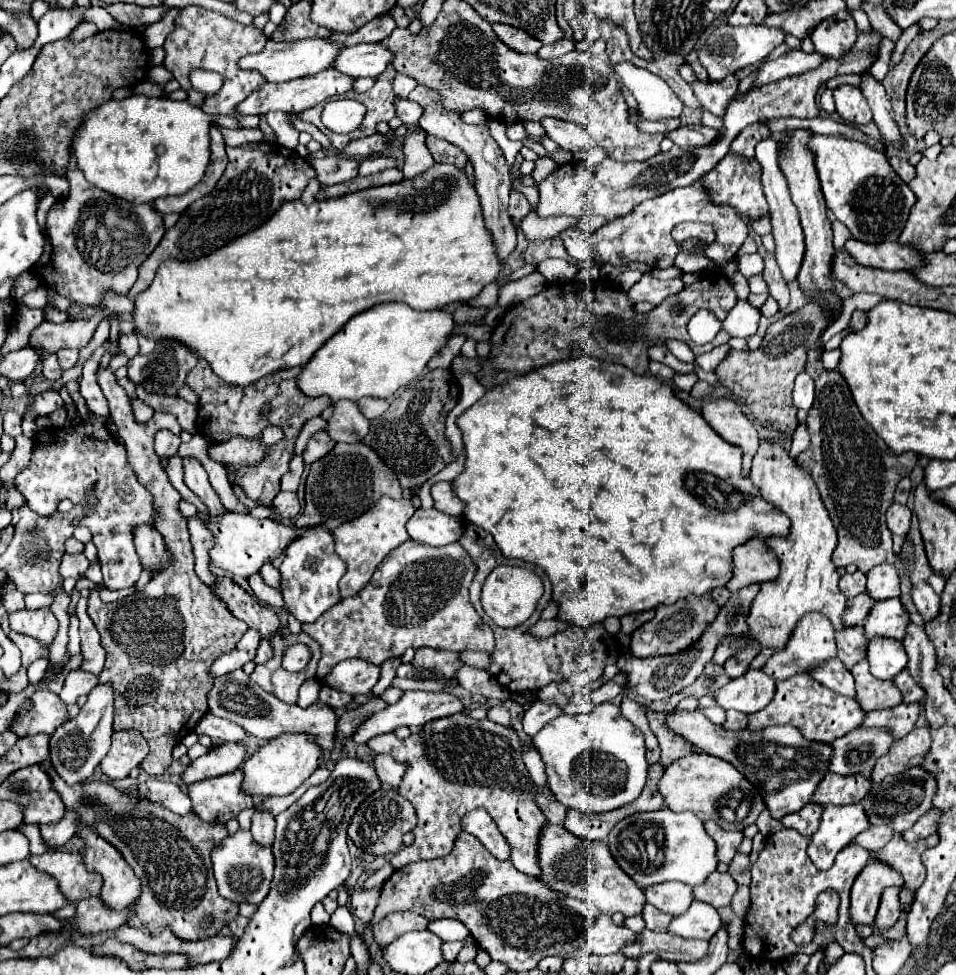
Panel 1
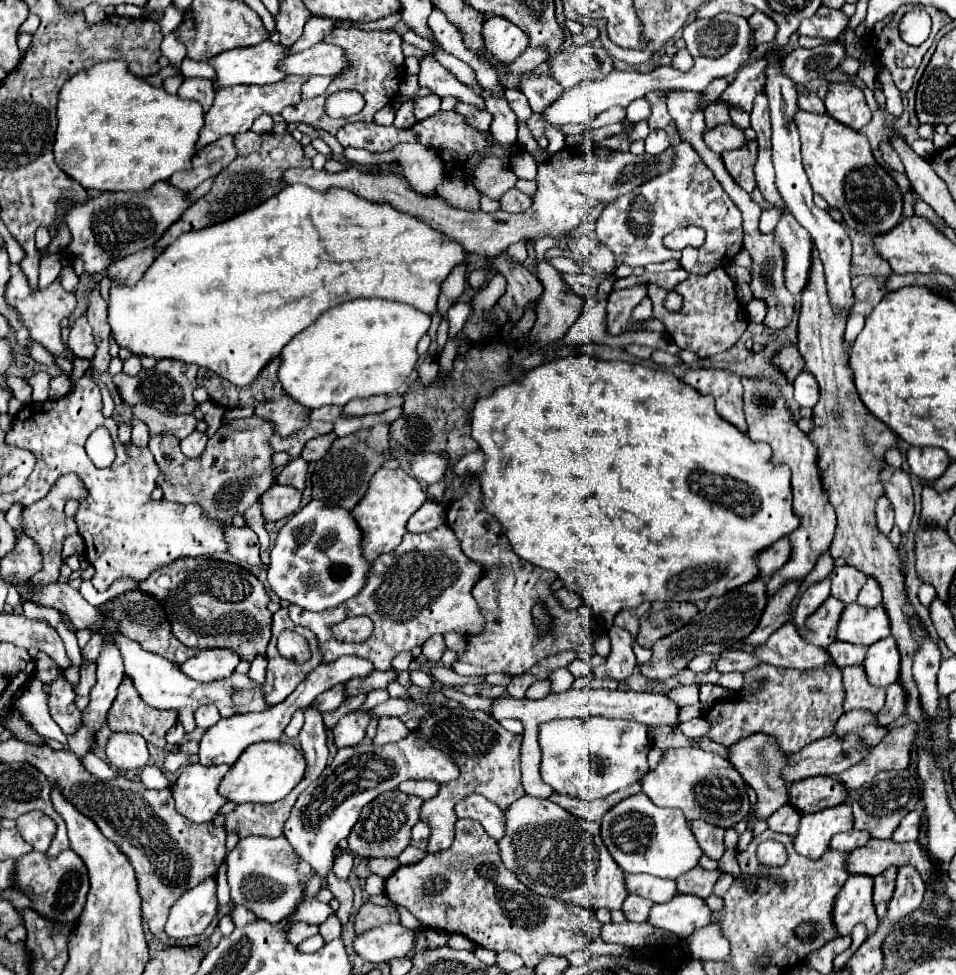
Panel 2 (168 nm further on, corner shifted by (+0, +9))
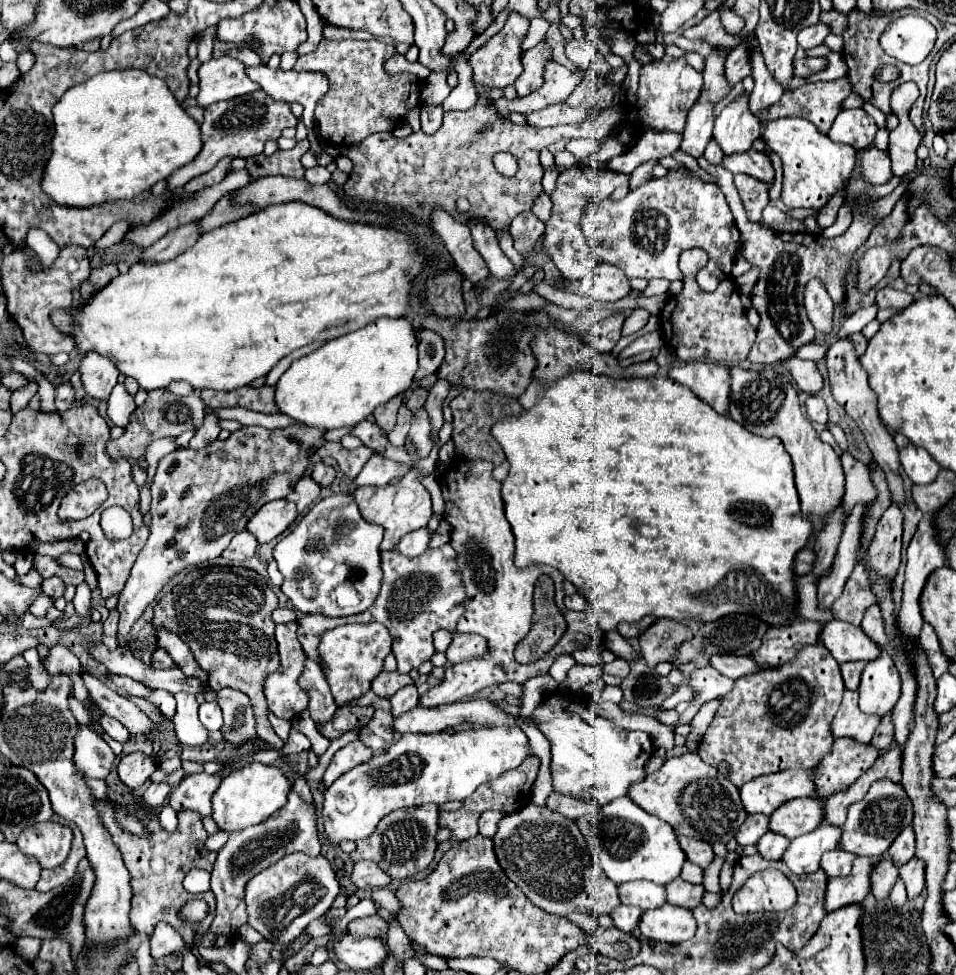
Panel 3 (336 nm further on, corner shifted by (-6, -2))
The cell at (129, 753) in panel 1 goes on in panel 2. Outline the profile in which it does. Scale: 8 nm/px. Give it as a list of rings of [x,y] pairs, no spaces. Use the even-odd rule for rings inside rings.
[[[116,732],[108,740],[106,756],[108,756],[108,762],[120,772],[140,770],[148,762],[146,740],[140,734]]]

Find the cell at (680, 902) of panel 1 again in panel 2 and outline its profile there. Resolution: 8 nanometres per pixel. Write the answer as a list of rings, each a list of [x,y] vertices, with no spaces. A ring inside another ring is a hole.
[[[624,874],[624,886],[630,894],[638,894],[652,902],[668,902],[676,894],[676,882],[654,878],[648,874]]]

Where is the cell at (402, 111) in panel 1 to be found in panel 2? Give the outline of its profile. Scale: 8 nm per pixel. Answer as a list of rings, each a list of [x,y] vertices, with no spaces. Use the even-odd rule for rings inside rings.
[[[434,94],[432,96],[424,96],[424,98],[418,98],[416,104],[414,104],[414,114],[418,120],[424,120],[432,114],[436,114],[440,110],[440,98],[436,98]]]

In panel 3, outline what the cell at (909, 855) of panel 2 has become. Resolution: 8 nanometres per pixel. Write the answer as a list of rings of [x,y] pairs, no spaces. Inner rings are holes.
[[[888,855],[880,857],[856,857],[852,873],[848,877],[834,877],[828,879],[828,891],[826,891],[826,909],[834,911],[850,903],[860,903],[864,897],[868,897],[872,883],[868,881],[868,873],[872,873],[872,865],[876,861],[884,861]]]

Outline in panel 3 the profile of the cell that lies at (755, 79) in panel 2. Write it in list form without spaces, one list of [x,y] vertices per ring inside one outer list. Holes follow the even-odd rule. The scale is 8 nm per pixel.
[[[738,95],[716,117],[714,139],[726,155],[742,153],[752,147],[752,141],[760,137],[760,119],[748,113],[748,95]]]

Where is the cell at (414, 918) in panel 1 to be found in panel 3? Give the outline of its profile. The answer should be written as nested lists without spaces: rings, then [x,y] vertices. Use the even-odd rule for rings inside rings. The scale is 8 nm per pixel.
[[[370,915],[362,919],[354,919],[348,925],[348,933],[360,937],[384,937],[388,931],[388,923],[380,915]]]

